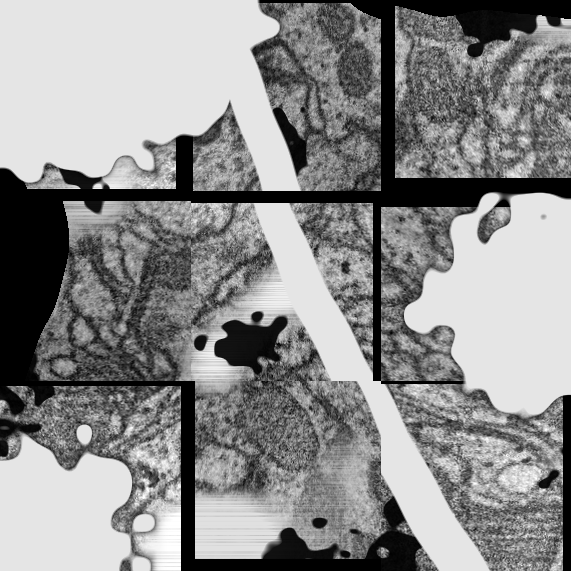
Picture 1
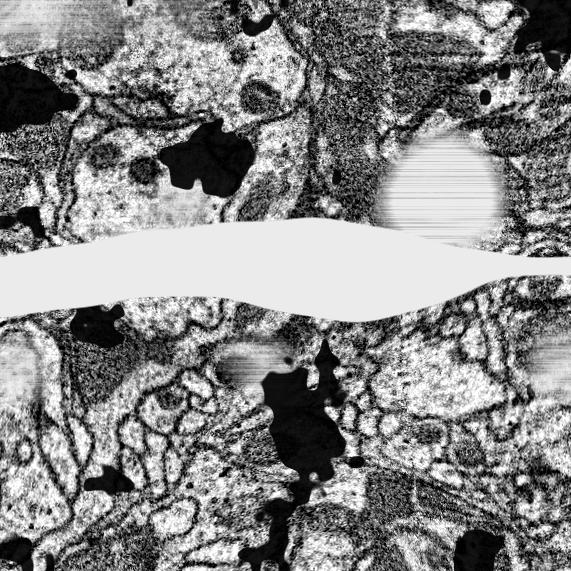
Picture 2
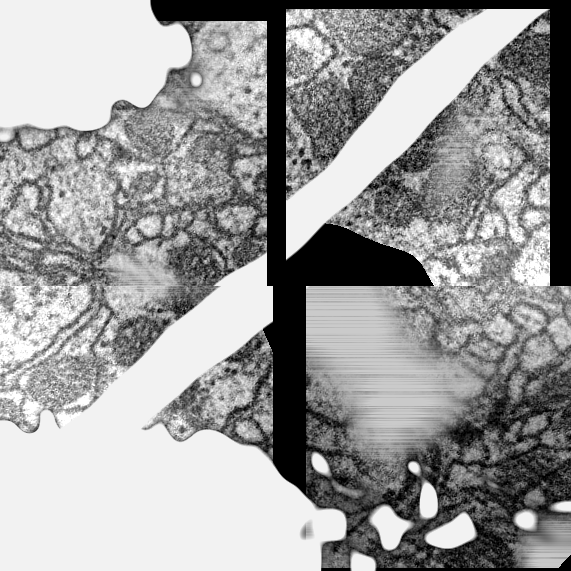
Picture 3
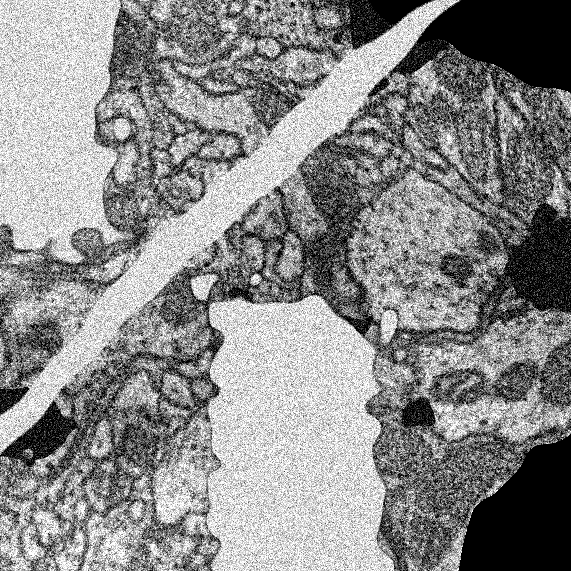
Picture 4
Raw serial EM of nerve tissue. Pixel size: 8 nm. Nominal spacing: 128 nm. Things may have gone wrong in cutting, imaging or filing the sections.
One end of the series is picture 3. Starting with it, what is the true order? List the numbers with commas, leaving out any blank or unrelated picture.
3, 1, 4, 2

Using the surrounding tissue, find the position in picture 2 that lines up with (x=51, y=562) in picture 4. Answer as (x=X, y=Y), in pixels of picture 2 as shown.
(x=551, y=496)

